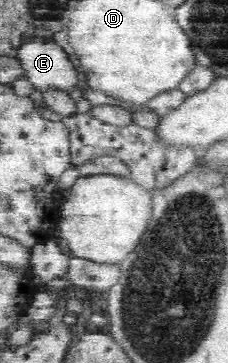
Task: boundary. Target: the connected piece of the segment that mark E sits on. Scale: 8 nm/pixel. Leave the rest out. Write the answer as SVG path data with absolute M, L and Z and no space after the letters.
M55 40L23 42L16 53L24 78L35 90L45 94L52 91L70 93L78 84L80 74L68 56Z

